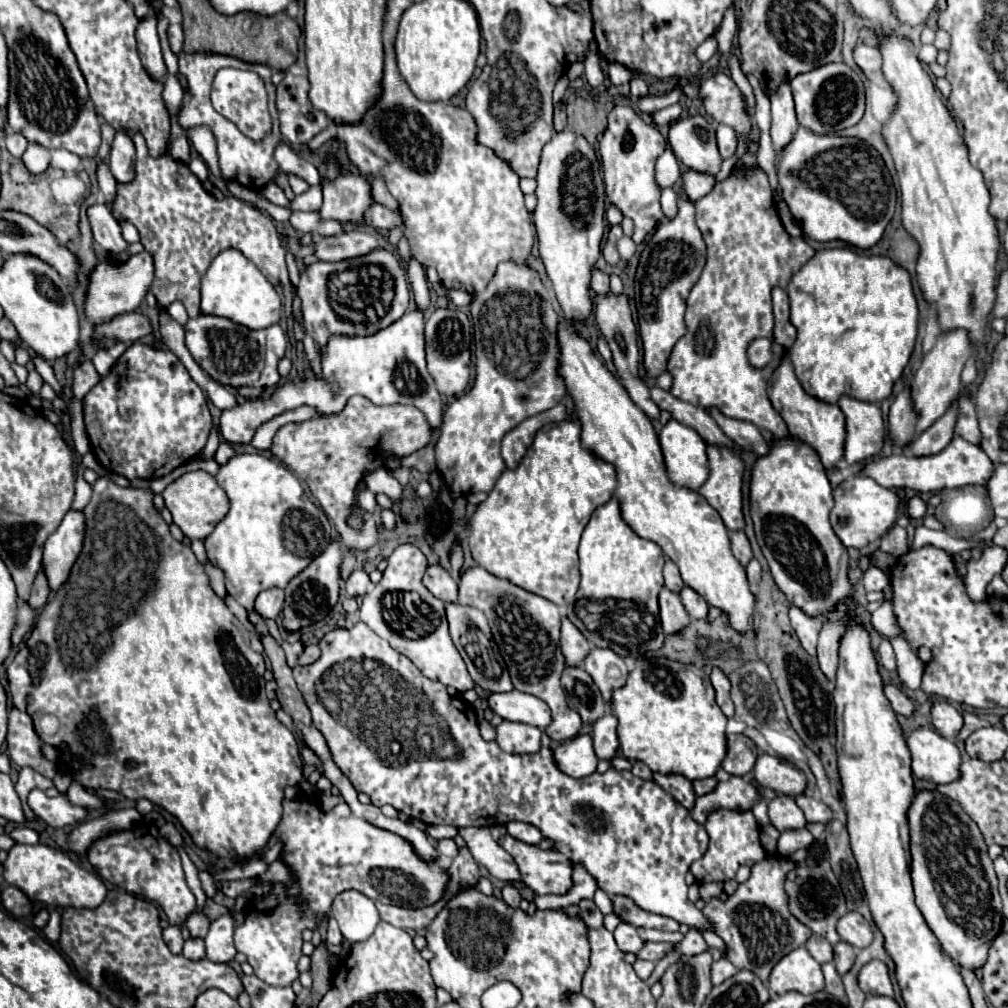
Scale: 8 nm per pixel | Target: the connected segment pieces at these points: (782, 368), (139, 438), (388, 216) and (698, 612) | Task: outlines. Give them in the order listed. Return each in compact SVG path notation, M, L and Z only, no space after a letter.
M788 356L782 358L780 366L770 376L768 398L770 398L772 406L776 408L776 412L784 418L784 422L790 430L790 436L812 446L818 452L824 468L832 468L842 458L842 446L844 446L844 438L846 438L842 410L836 404L828 404L824 400L818 400L818 398L806 394L794 374L794 368L792 368L792 362Z
M134 342L84 396L84 424L102 468L136 480L160 478L196 458L206 446L212 416L202 388L172 350Z
M372 204L366 212L364 212L364 224L372 226L376 230L390 230L396 226L402 226L402 216L398 212L388 210L382 204Z
M684 586L680 590L680 600L682 600L686 612L692 618L706 618L708 616L708 604L706 604L706 600L700 594L696 594L692 588Z

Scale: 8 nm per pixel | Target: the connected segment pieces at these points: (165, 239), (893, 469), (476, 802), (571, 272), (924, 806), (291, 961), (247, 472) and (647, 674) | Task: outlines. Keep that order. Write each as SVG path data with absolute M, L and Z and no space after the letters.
M140 132L134 134L132 140L136 146L136 176L128 184L116 184L110 210L116 220L128 220L138 228L144 250L152 254L156 268L152 294L162 308L178 300L184 304L190 318L200 316L200 278L206 274L210 262L228 248L240 250L272 284L284 286L290 282L284 248L280 246L276 226L268 214L262 214L256 206L234 196L216 200L204 190L190 168L174 160L170 152L152 158Z
M954 436L952 442L938 454L916 458L912 454L892 454L888 458L872 460L864 464L858 476L870 476L884 488L910 488L916 492L940 492L944 488L958 488L966 484L986 484L994 470L990 458L976 446L966 442L964 438Z
M356 622L352 628L336 628L336 630L328 632L328 634L324 634L324 638L318 642L318 646L320 646L322 654L312 666L296 666L294 668L294 678L296 678L298 690L302 692L306 704L308 704L308 708L312 712L314 726L318 730L322 730L322 736L326 738L326 744L328 744L330 754L332 754L332 760L336 762L336 766L342 770L342 774L352 782L352 786L358 792L364 792L364 794L370 796L374 806L380 808L384 804L390 804L398 812L406 814L408 818L416 818L420 822L424 822L424 824L448 824L448 826L454 826L454 828L462 828L462 826L494 826L494 824L506 824L506 822L512 822L512 820L520 820L520 822L532 824L532 826L536 826L540 830L540 824L542 824L542 836L554 842L552 850L562 852L572 864L582 864L596 878L598 888L606 890L608 894L624 894L624 896L632 898L642 910L674 918L676 922L682 922L682 924L686 924L690 928L696 928L696 930L710 928L710 924L706 922L704 914L688 900L688 886L684 882L684 876L690 870L690 864L706 854L710 836L708 836L706 828L692 818L690 810L684 808L678 800L674 800L654 780L642 780L642 778L636 778L632 772L626 772L626 770L620 772L616 768L610 768L604 774L594 772L592 776L576 780L576 778L570 778L564 772L560 772L560 768L556 766L552 748L540 748L534 754L506 754L506 752L502 752L496 742L486 742L480 736L474 708L466 700L450 696L442 682L428 680L406 656L396 652L384 638L380 638L376 632L372 632L364 622Z
M570 130L558 132L542 150L536 182L538 206L534 210L534 226L546 274L552 282L564 318L568 322L584 324L584 320L594 312L590 278L594 264L600 258L606 198L600 162L592 144Z
M936 790L916 794L908 820L916 904L944 952L962 968L978 970L986 964L992 940L1002 928L998 878L982 834L958 802Z
M282 800L284 814L274 832L284 842L280 860L290 868L290 880L300 886L298 896L286 892L286 884L276 882L264 898L250 902L244 924L234 931L234 946L246 956L254 974L272 986L290 986L298 978L296 962L302 956L302 930L316 928L330 914L336 894L358 890L382 904L422 908L440 900L448 882L440 862L422 862L412 846L366 820L356 818L346 802L324 812L310 800Z
M236 454L216 474L216 482L228 494L230 510L216 524L214 532L206 536L204 546L208 560L226 574L228 594L246 610L254 610L256 596L266 588L286 588L286 584L300 574L330 542L330 522L326 514L306 496L298 478L282 464L264 454Z
M640 658L622 688L612 692L612 714L618 718L618 740L630 762L644 762L652 772L682 774L688 780L714 776L726 756L726 716L714 700L714 688L704 670L670 658Z

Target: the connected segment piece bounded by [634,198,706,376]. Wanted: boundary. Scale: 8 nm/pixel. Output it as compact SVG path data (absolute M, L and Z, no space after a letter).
M678 198L678 214L672 220L662 222L646 242L634 278L634 302L644 346L644 368L650 376L658 376L666 370L666 362L674 344L686 334L686 298L698 280L704 262L706 244L694 222L694 204L690 200Z

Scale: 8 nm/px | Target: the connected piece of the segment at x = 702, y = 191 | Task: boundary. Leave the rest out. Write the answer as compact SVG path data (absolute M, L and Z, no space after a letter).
M688 170L688 172L682 174L682 182L684 182L684 190L690 196L690 200L696 202L698 198L706 196L708 190L714 186L714 176Z

